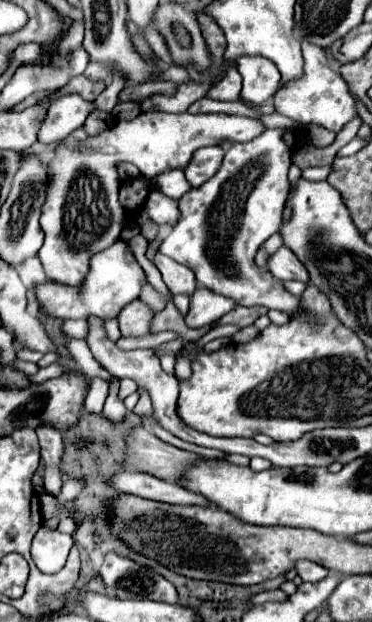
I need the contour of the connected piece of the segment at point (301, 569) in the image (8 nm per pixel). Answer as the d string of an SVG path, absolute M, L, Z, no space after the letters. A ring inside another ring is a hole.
M298 561L294 565L294 569L298 571L298 575L302 577L302 581L310 581L310 583L316 583L324 577L330 575L330 571L318 563L312 563L312 561Z

